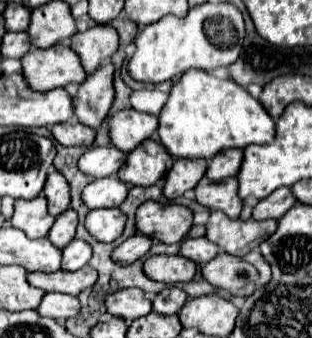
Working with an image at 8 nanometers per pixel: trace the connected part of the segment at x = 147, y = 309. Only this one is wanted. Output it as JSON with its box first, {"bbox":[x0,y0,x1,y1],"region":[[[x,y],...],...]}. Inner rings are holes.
{"bbox":[107,287,153,321],"region":[[[131,287],[131,289],[111,293],[111,297],[107,297],[107,311],[125,321],[133,321],[137,317],[149,315],[153,309],[143,289]]]}

